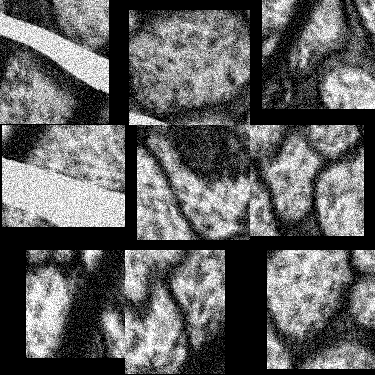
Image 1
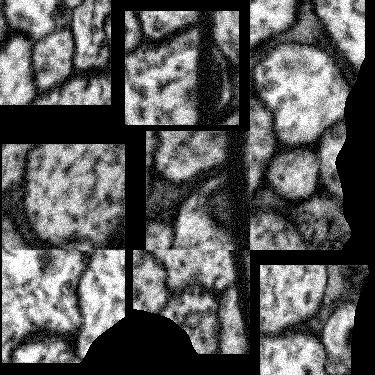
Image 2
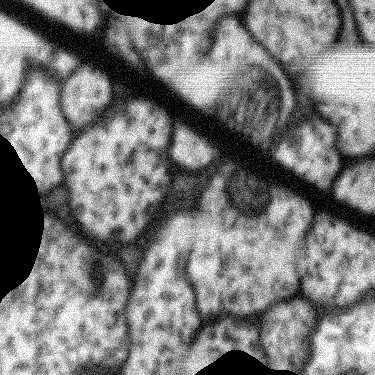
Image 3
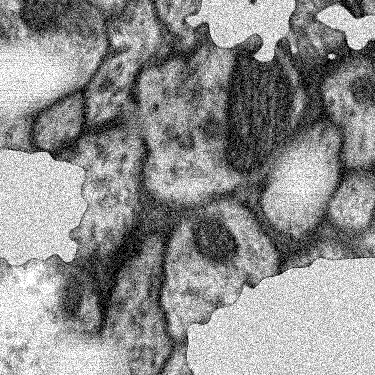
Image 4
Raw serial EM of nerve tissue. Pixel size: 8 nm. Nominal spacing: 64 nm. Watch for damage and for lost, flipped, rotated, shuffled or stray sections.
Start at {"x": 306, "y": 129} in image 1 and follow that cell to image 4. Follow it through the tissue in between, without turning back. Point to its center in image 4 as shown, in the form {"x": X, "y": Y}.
{"x": 59, "y": 124}

